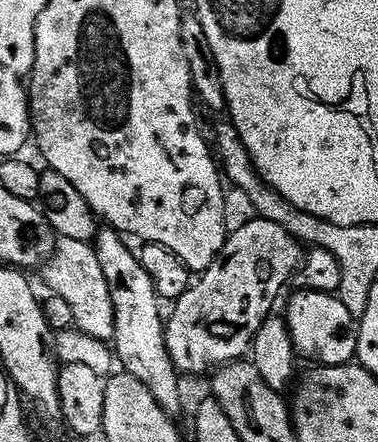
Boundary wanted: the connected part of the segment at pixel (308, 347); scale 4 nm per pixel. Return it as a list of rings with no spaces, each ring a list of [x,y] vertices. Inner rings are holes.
[[[296,290],[294,294],[285,320],[298,354],[326,366],[352,362],[357,355],[359,325],[340,298],[321,291]]]

